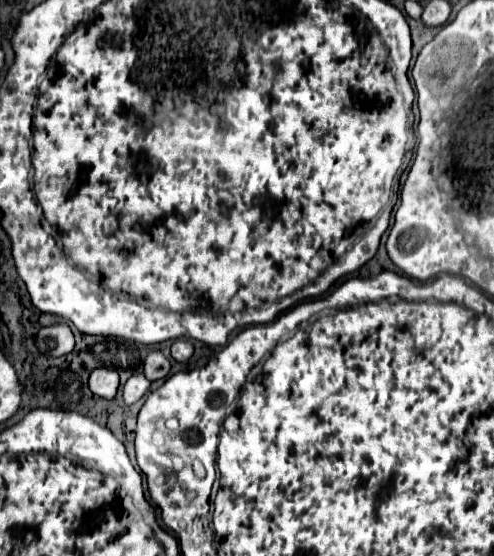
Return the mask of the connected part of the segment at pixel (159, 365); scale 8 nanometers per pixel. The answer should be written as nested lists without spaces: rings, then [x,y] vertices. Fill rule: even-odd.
[[[159,350],[151,352],[151,354],[145,358],[145,362],[143,362],[143,372],[145,372],[145,376],[147,376],[151,382],[167,378],[169,370],[171,370],[169,358],[167,358],[163,352],[159,352]]]

